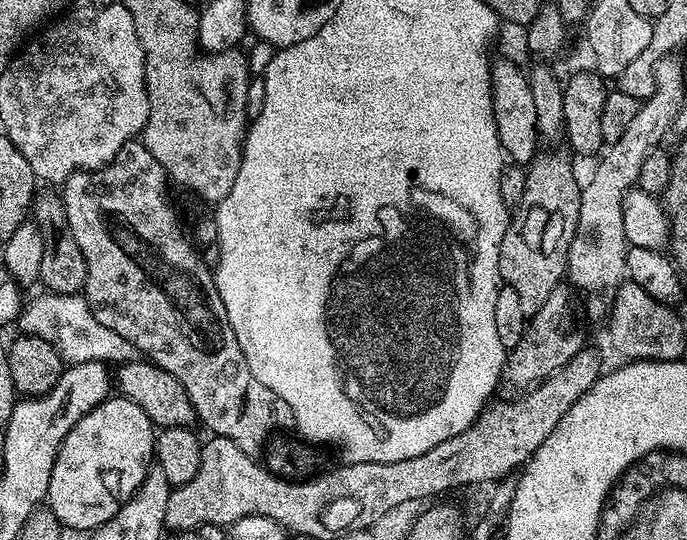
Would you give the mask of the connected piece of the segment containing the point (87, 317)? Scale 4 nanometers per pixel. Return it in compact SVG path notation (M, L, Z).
M48 292L44 296L36 296L23 305L23 311L18 319L21 333L37 336L53 345L60 353L61 360L69 365L102 360L119 366L129 360L137 359L136 347L122 334L114 334L108 326L102 326L98 318L90 310L83 295L59 296L56 292Z

